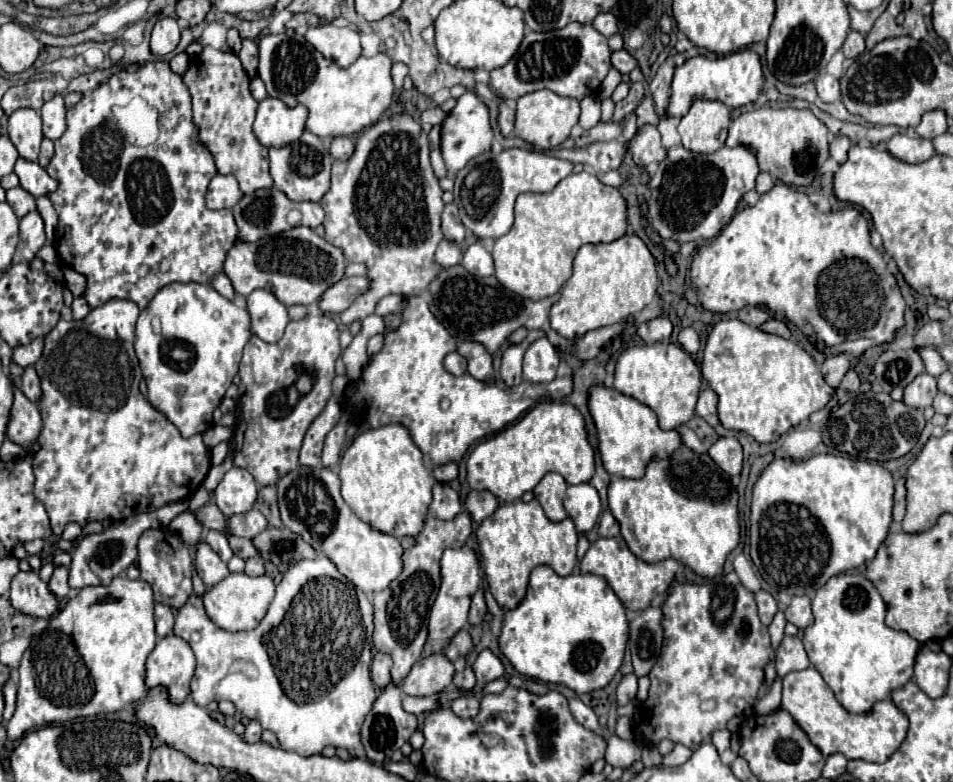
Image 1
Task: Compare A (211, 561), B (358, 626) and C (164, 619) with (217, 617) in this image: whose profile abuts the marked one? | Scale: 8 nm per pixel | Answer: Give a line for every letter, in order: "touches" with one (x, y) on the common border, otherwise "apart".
A: touches (220, 581)
B: touches (236, 631)
C: apart

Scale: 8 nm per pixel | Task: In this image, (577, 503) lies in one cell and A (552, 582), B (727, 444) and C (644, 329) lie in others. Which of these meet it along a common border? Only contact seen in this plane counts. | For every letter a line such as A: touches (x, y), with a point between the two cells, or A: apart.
A: apart
B: apart
C: apart

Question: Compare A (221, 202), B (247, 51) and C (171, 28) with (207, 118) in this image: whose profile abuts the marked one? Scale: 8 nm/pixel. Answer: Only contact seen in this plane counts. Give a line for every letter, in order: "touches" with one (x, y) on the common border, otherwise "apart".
A: touches (234, 178)
B: touches (242, 66)
C: apart

